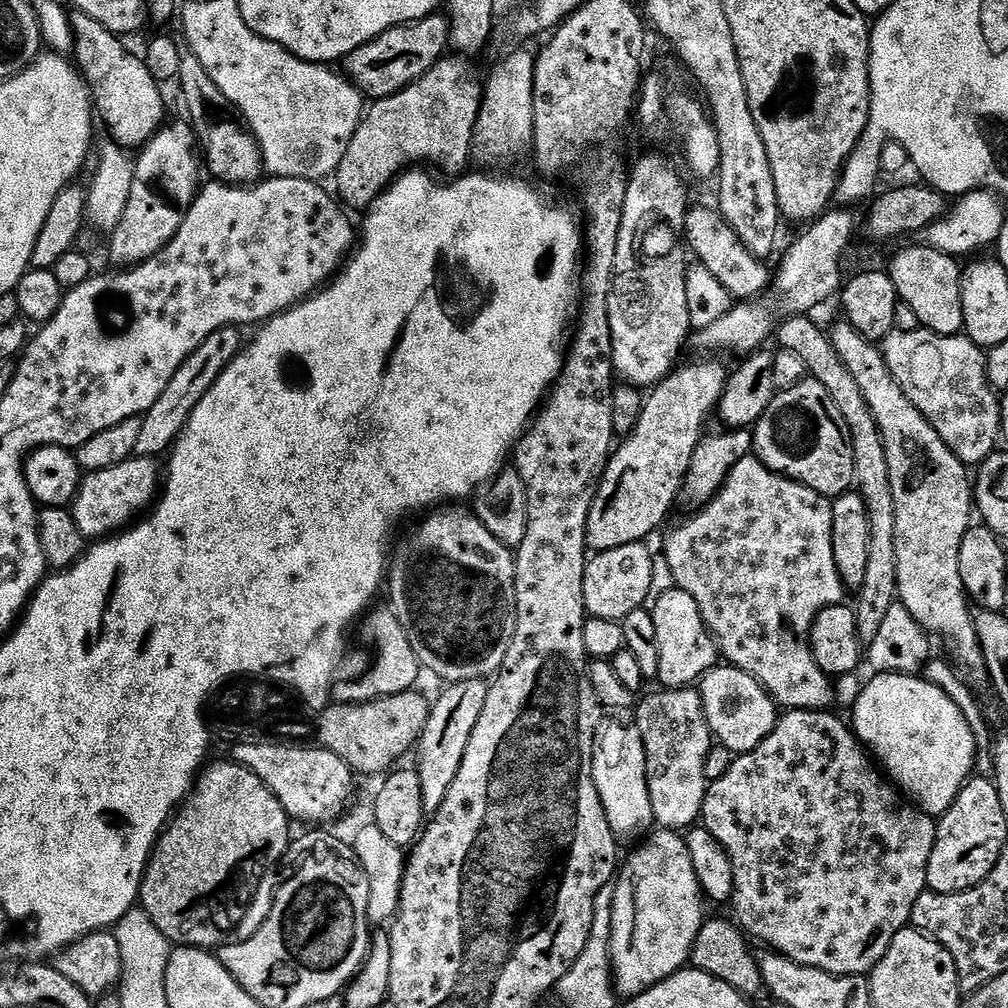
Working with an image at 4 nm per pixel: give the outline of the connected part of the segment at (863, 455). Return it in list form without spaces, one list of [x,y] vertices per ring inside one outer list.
[[[793,315],[787,317],[778,330],[778,345],[783,351],[790,352],[800,358],[805,373],[825,392],[833,409],[842,416],[845,431],[848,433],[850,445],[853,481],[857,491],[867,503],[885,497],[884,487],[887,485],[887,474],[884,460],[884,447],[880,440],[880,432],[873,420],[860,387],[852,373],[841,362],[834,350],[829,337],[818,330],[809,317]]]

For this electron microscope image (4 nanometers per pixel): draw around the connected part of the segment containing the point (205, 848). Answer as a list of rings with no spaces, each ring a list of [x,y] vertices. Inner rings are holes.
[[[220,760],[217,764],[209,763],[196,776],[186,799],[155,841],[144,880],[142,876],[138,884],[139,907],[169,942],[176,936],[176,912],[180,912],[180,908],[184,908],[184,904],[188,904],[192,896],[208,892],[208,888],[212,888],[212,884],[216,884],[216,880],[220,880],[220,876],[224,876],[224,872],[228,872],[228,868],[232,868],[232,864],[236,864],[240,856],[248,856],[252,848],[260,848],[260,844],[264,844],[268,836],[276,836],[281,841],[287,837],[289,817],[271,790],[249,768],[228,760]]]

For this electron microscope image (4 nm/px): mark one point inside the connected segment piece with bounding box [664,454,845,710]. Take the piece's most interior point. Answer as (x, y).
(753, 558)

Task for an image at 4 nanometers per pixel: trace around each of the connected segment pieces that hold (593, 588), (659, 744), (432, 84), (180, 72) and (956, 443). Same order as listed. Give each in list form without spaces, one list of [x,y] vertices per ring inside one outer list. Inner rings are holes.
[[[641,542],[596,552],[585,568],[583,565],[578,596],[589,617],[620,622],[635,606],[636,600],[643,598],[644,591],[652,580],[652,556],[648,553],[647,546],[647,543]]]
[[[684,688],[659,691],[642,697],[636,708],[636,736],[640,739],[640,752],[644,755],[644,769],[638,772],[638,776],[646,793],[646,808],[651,818],[653,816],[664,828],[687,829],[695,825],[701,815],[706,788],[706,779],[700,773],[700,736],[696,733],[698,700]]]
[[[441,58],[432,67],[427,68],[416,80],[411,80],[404,88],[391,92],[388,96],[373,99],[372,104],[363,109],[360,125],[344,146],[340,164],[336,167],[334,181],[340,191],[339,199],[345,205],[361,204],[367,206],[380,195],[382,189],[401,170],[407,169],[415,160],[425,160],[428,164],[437,164],[440,168],[460,168],[472,155],[473,121],[479,110],[481,81],[476,81],[474,73],[468,69],[469,62],[464,58],[448,60]]]
[[[187,44],[177,45],[177,72],[175,81],[180,84],[180,94],[188,115],[187,119],[194,129],[197,147],[204,148],[202,156],[204,166],[215,180],[223,180],[224,183],[253,183],[263,173],[263,160],[260,156],[260,148],[251,135],[243,128],[243,125],[233,116],[230,116],[227,100],[208,74],[202,68],[197,56],[189,50]]]
[[[912,326],[909,332],[892,332],[882,344],[884,364],[897,388],[904,389],[906,398],[924,415],[924,421],[936,431],[938,438],[965,465],[977,465],[990,453],[984,449],[984,442],[990,439],[988,420],[984,417],[984,408],[980,405],[980,396],[976,393],[976,384],[972,381],[975,374],[975,356],[978,348],[968,340],[966,335],[943,336],[929,332],[927,328]]]

